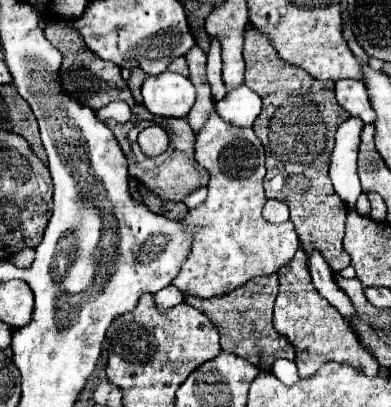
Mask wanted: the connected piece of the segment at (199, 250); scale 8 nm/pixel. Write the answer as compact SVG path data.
M217 110L209 114L209 120L201 128L195 140L195 160L209 172L209 184L207 184L207 198L201 206L189 210L189 214L183 220L185 230L193 234L191 252L189 258L185 258L181 270L177 272L173 286L179 288L183 294L193 294L199 298L213 298L223 296L239 286L245 286L245 282L257 278L257 276L269 276L277 274L281 266L285 266L293 254L299 248L299 238L291 222L285 224L271 224L261 216L261 208L267 202L263 192L263 176L265 176L265 148L261 140L255 136L253 128L239 128L229 122L225 122Z

